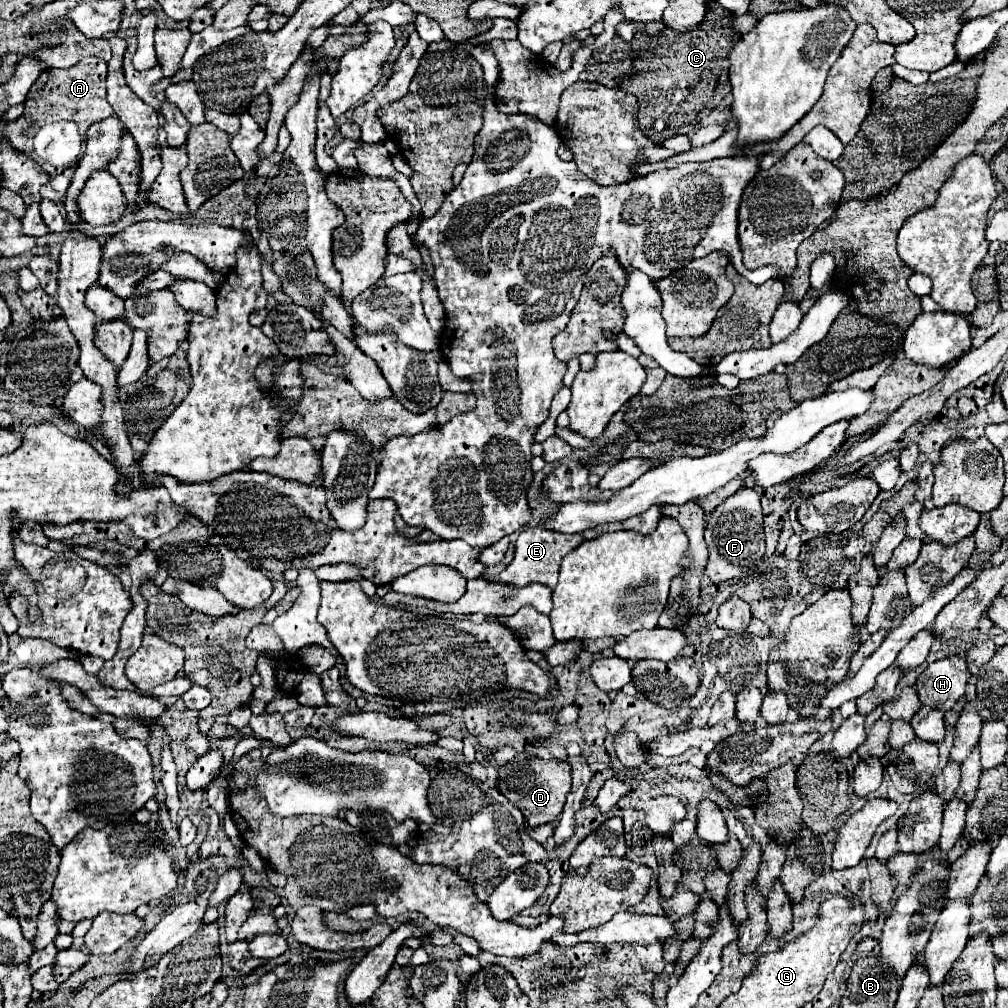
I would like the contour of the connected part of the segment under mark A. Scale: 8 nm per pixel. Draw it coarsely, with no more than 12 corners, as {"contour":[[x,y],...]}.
{"contour":[[84,57],[68,69],[46,69],[30,87],[24,115],[4,135],[50,175],[34,151],[42,125],[88,125],[110,117],[106,61]]}

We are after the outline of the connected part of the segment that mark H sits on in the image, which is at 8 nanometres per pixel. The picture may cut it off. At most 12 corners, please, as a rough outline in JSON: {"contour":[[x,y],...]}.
{"contour":[[958,657],[928,665],[916,681],[922,705],[946,713],[970,673]]}

